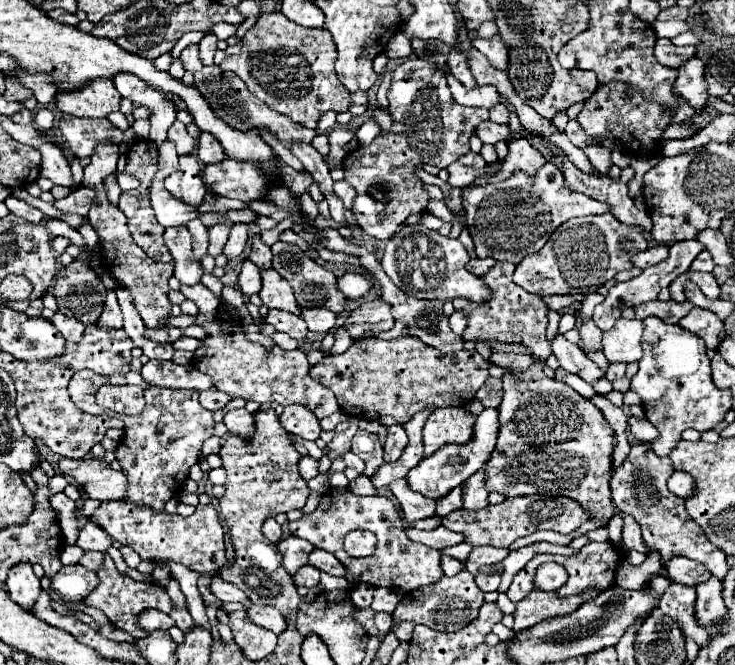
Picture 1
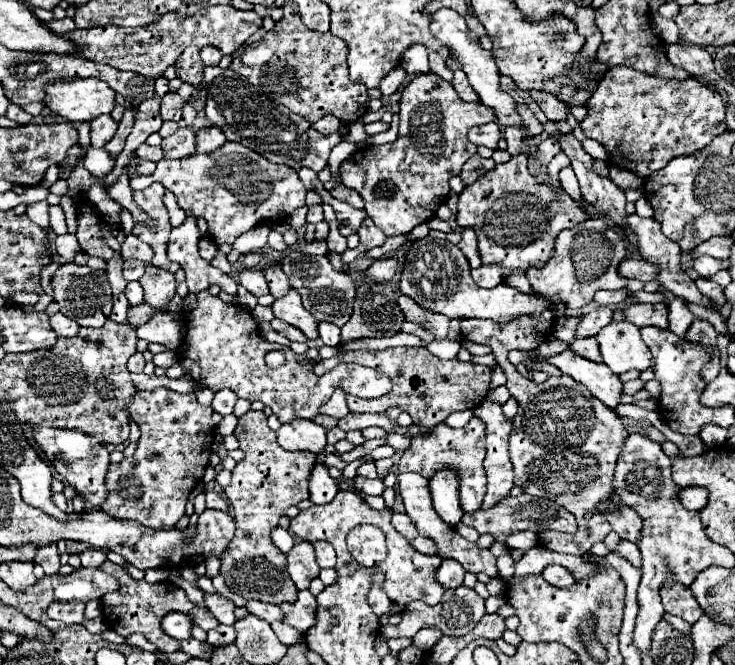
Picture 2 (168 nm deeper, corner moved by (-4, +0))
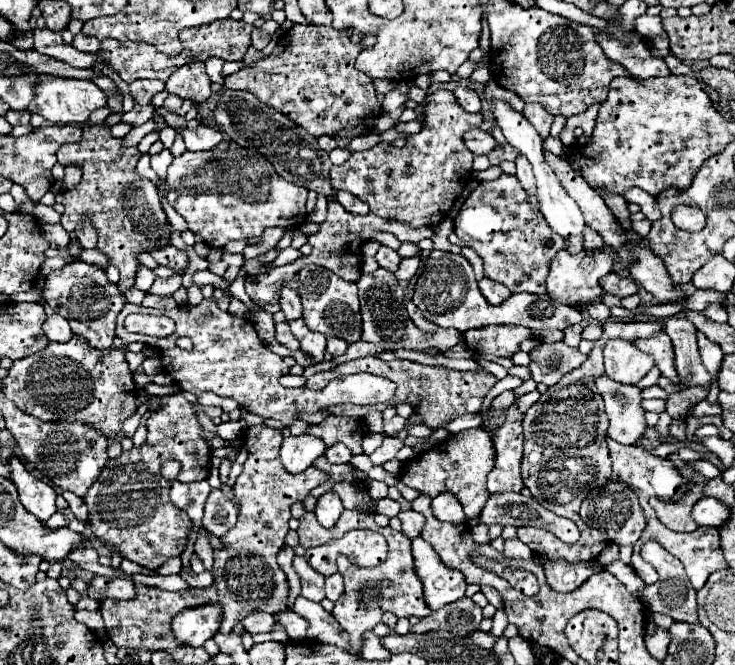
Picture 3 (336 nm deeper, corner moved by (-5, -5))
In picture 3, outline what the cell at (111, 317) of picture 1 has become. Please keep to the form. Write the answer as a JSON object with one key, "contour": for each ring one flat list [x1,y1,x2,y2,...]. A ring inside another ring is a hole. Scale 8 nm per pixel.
{"contour":[[105,122,85,124,81,140,61,146,57,152,59,164,79,166,83,172,81,182,63,192,65,214,61,216,61,224,65,228,75,226,83,216,91,218,99,234,97,248,103,250,109,256,109,262,119,268,120,280,117,286,122,294,135,284,135,276,141,266,137,256,141,252,149,252,151,248,163,248,171,244,171,224,165,216,165,210,161,208,159,190,151,180,135,172,139,158,139,148,131,146,123,150,123,140,113,138]]}

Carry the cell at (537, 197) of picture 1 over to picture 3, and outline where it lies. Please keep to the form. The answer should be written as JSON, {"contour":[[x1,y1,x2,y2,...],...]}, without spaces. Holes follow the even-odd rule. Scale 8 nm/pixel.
{"contour":[[501,174,493,182,481,182,469,198,463,202,457,218,453,220,455,234,473,248,483,264,485,278,505,284,511,292,529,292,529,294,547,294,545,278,549,274,551,258,565,248,559,234,549,230,543,216,529,210,529,202,519,204,519,186,515,176]]}

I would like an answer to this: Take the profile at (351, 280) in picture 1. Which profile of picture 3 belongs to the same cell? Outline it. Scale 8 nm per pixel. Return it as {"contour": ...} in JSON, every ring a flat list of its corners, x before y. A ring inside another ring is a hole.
{"contour":[[417,252,417,254,411,256,411,258,403,258,399,270,395,272,395,278,397,278,397,280,411,280,411,278,417,274,419,264,421,264,421,252]]}

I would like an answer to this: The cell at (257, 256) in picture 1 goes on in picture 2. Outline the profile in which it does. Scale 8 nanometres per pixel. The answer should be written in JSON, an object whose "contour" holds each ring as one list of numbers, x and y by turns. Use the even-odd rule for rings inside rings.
{"contour":[[270,265,264,269,266,273,266,281,270,285,270,293,274,297,282,297,288,289,290,289,290,283,288,283,288,277,284,275,284,271,278,267,278,265]]}

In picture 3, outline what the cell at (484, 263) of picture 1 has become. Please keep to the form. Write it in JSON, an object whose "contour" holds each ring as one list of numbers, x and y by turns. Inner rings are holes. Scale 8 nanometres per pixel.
{"contour":[[483,278,483,280,479,282,479,288,481,288,485,300,491,302,491,304,501,304,505,298,511,296,511,290,509,290,507,286,503,286,503,284,499,284,499,282,493,282,493,280,489,280,489,278]]}

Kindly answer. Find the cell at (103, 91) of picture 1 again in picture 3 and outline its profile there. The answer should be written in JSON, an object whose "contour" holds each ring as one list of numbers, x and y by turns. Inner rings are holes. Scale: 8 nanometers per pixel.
{"contour":[[41,76,37,78,37,86,33,88,33,92,35,92,35,98,27,106,27,110,31,114,41,114,51,124,85,124,93,110,107,106,105,92,99,90,99,86,95,86,91,80]]}

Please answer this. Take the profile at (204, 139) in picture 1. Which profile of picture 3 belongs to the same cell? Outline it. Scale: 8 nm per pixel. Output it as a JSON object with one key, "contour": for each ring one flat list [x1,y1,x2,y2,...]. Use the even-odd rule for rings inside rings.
{"contour":[[199,124,195,130,189,130,189,128,183,130,183,140,187,144,187,150,193,150,193,152,211,150,221,142,221,138,223,136,217,128,211,128,205,124]]}

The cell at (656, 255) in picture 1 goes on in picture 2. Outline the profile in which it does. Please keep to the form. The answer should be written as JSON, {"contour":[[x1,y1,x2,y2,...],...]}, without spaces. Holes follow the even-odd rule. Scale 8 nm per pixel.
{"contour":[[626,259,620,263,620,275,624,277,634,277,640,281,648,281,658,275,658,265,650,263,646,259]]}

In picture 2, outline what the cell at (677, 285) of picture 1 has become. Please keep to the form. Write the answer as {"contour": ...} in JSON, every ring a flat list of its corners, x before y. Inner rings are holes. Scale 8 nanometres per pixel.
{"contour":[[674,297,674,301,668,305,668,309,670,309,670,317,668,317,670,325,668,325,668,329,672,329,676,335,684,337,684,333,688,331,688,327,694,321,694,315,692,315,688,303,684,299,680,299,680,297]]}

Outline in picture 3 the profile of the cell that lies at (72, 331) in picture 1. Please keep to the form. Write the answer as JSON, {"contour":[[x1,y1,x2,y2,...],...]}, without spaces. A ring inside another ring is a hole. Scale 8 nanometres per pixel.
{"contour":[[51,314,45,324,43,324,43,332,51,342,67,342,73,332,69,328,69,324,65,322,65,318,61,318,59,314]]}

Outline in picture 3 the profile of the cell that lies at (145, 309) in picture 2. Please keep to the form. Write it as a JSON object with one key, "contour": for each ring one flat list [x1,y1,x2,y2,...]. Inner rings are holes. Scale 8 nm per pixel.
{"contour":[[203,300,197,306,177,306,177,308,165,310,164,315,175,320,175,332,169,338,151,338,145,334,127,332,123,326,123,320,133,312,157,314,157,310,127,304,117,316,117,336,127,342,141,342,145,346,161,350,161,370,167,372,181,390,191,392,195,396,201,396,203,392,213,392,217,396,233,398,239,404,245,404,249,412,259,414,263,418,281,420,285,426,297,420,299,414,303,412,313,414,313,412,319,412,323,406,345,404,345,402,373,406,373,404,389,402,389,398,395,394,395,386,387,378,377,378,361,372,335,378,333,382,329,382,325,390,319,390,319,392,313,392,307,388,283,388,279,384,279,378,289,372,283,358,263,346,263,342,259,340,249,320,237,318,229,312,219,310,219,306,213,300],[179,336,189,336,193,340,193,350,187,352,177,348,175,340]]}

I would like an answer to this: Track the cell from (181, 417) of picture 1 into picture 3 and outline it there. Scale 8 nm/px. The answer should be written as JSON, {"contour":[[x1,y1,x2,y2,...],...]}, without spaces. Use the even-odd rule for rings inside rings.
{"contour":[[181,394,163,396,163,408,147,420,147,440,141,448,123,452,115,460,107,460,97,482,83,496,89,510,89,524,93,534,115,548,115,552,147,570,157,570,169,558,181,556,191,520,173,506,169,498,169,482,161,474,161,464,177,460,181,464,179,480,205,480,209,476,211,450,201,438,201,424]]}

